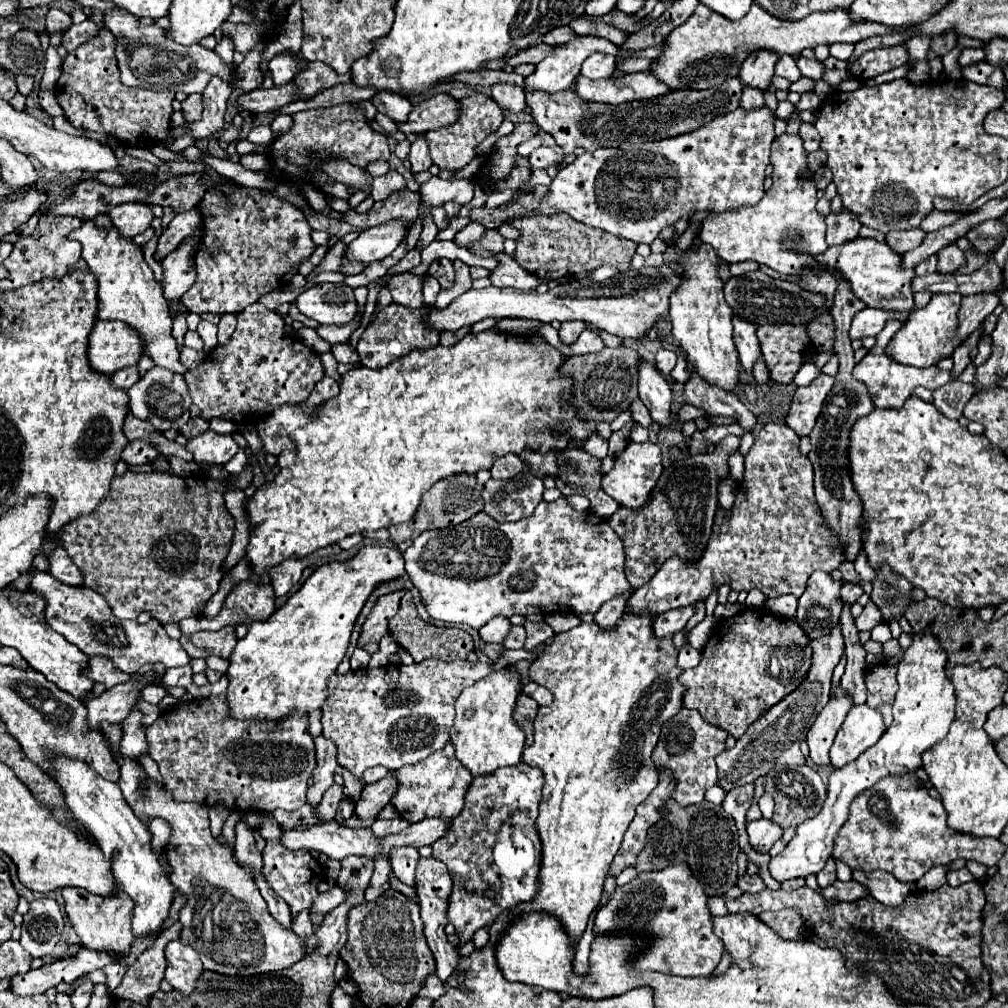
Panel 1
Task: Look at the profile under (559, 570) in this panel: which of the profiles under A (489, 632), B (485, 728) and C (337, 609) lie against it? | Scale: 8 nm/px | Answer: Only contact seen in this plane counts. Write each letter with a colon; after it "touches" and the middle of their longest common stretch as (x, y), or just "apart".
A: touches (494, 617)
B: apart
C: touches (404, 564)

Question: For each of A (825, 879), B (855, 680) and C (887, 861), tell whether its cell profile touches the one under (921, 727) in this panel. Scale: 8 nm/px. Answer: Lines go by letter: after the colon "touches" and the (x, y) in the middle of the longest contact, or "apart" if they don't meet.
A: touches (824, 865)
B: apart
C: touches (861, 794)

